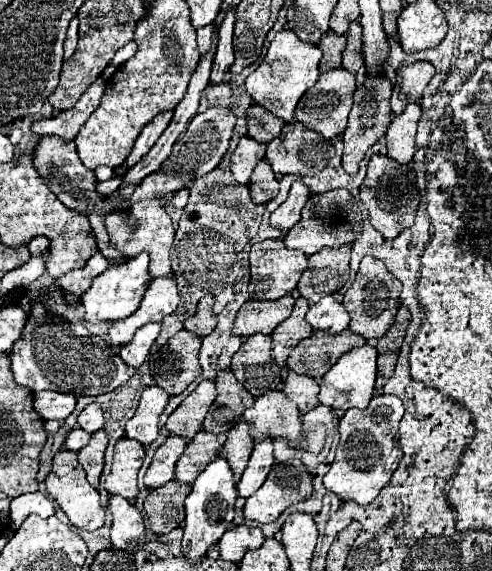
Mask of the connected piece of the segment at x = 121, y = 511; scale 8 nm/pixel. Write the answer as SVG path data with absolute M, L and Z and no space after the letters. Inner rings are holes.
M118 495L110 497L108 509L114 515L114 523L110 529L112 545L128 553L140 551L146 543L146 537L144 537L146 525L140 511L128 499L118 497Z

